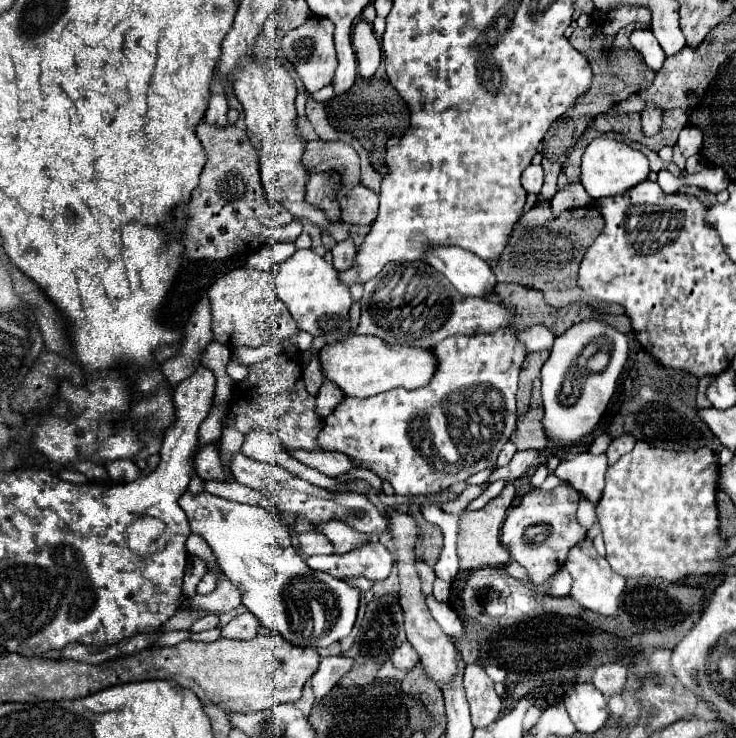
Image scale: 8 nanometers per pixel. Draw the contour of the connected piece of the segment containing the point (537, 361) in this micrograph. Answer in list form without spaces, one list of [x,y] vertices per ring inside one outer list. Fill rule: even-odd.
[[[539,351],[539,353],[529,353],[523,361],[523,369],[519,375],[519,391],[517,391],[517,413],[519,415],[523,415],[529,407],[531,385],[539,377],[539,371],[543,363],[547,361],[547,357],[549,357],[549,351]]]

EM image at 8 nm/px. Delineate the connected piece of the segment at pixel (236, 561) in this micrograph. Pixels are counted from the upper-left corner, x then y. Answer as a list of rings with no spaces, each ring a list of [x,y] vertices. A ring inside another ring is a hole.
[[[185,491],[179,499],[179,505],[187,513],[191,531],[207,541],[217,559],[219,569],[243,593],[243,605],[271,631],[279,633],[291,645],[313,649],[337,643],[351,633],[359,607],[359,589],[349,585],[345,579],[337,579],[311,569],[291,543],[291,527],[277,513],[261,505],[235,503],[223,497],[215,497],[207,491],[201,495],[189,495],[189,491]]]

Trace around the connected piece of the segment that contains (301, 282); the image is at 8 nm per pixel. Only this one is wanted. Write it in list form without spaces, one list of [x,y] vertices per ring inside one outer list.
[[[297,249],[295,255],[283,263],[275,265],[277,273],[277,293],[289,307],[297,325],[313,337],[325,337],[325,343],[347,341],[353,335],[349,307],[353,297],[349,287],[339,277],[339,271],[327,263],[323,257],[315,255],[311,249]]]

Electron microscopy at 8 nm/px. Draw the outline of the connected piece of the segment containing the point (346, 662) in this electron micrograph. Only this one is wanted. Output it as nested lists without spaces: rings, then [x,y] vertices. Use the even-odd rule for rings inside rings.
[[[345,655],[337,657],[325,657],[321,659],[321,665],[317,673],[311,677],[315,699],[323,699],[325,695],[331,693],[331,689],[339,683],[339,679],[353,667],[353,659]]]

